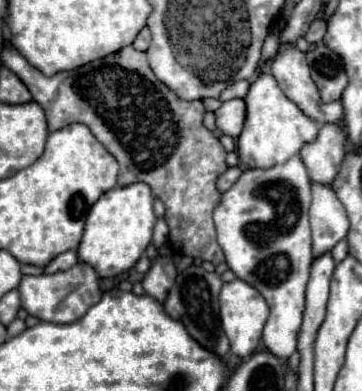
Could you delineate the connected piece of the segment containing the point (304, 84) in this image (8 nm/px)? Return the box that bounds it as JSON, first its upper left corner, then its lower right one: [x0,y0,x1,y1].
[271,46,345,128]

